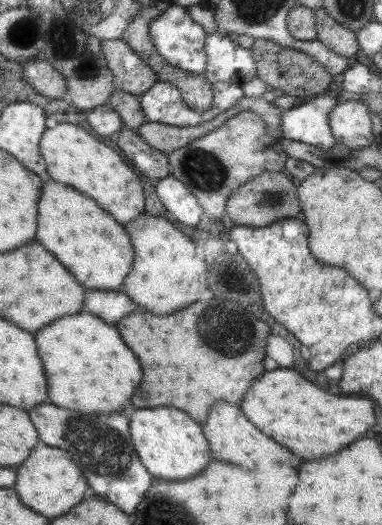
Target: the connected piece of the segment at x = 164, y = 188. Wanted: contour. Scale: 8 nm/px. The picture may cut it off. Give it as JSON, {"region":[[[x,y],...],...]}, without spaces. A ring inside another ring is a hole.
{"region":[[[171,175],[158,179],[155,186],[155,194],[165,206],[167,212],[173,214],[175,220],[179,220],[185,226],[195,226],[202,215],[202,209],[198,206],[197,199]]]}

